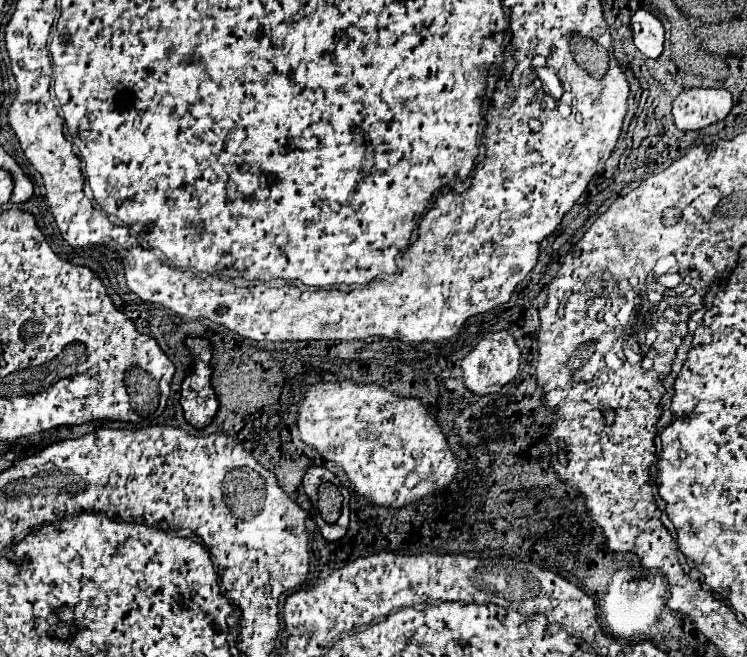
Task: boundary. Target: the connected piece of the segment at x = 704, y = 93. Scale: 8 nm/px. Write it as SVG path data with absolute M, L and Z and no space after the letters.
M689 88L673 102L673 118L679 130L701 130L725 120L731 112L731 92L723 88Z

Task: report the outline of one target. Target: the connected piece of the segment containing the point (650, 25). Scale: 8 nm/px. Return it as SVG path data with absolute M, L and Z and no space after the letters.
M637 10L631 18L631 32L637 50L645 58L659 58L663 52L663 24L647 10Z

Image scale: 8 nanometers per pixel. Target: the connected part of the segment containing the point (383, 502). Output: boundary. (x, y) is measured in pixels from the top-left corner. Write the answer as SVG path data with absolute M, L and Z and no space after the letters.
M345 380L309 386L305 390L305 398L299 402L295 422L301 442L313 446L325 460L341 466L353 488L373 506L397 510L415 504L423 496L447 488L457 474L457 458L451 452L437 418L427 410L427 406L415 398L401 398L375 382L357 384Z

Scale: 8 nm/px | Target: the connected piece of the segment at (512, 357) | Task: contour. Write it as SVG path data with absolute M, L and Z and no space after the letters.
M495 332L495 334L487 334L475 348L473 352L469 352L463 362L463 384L477 396L485 396L485 394L495 394L499 392L505 384L513 382L519 374L519 358L521 352L515 344L515 338L509 332Z

